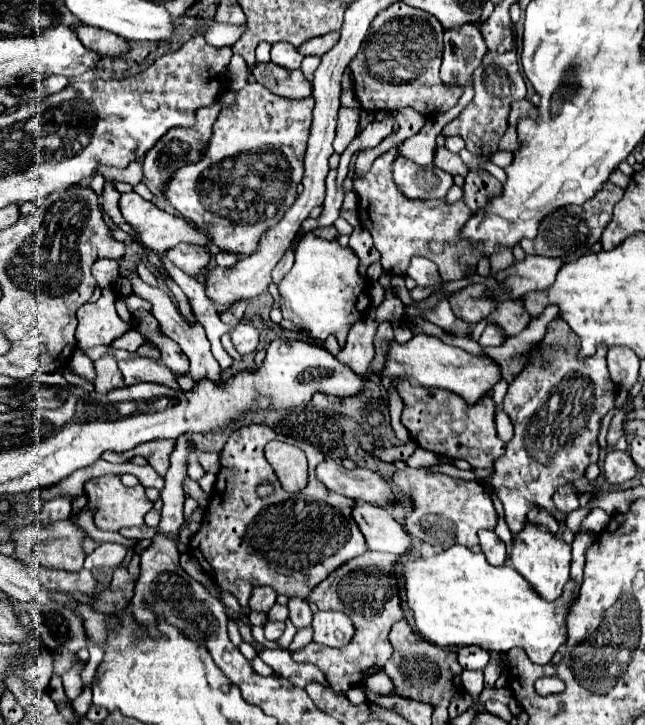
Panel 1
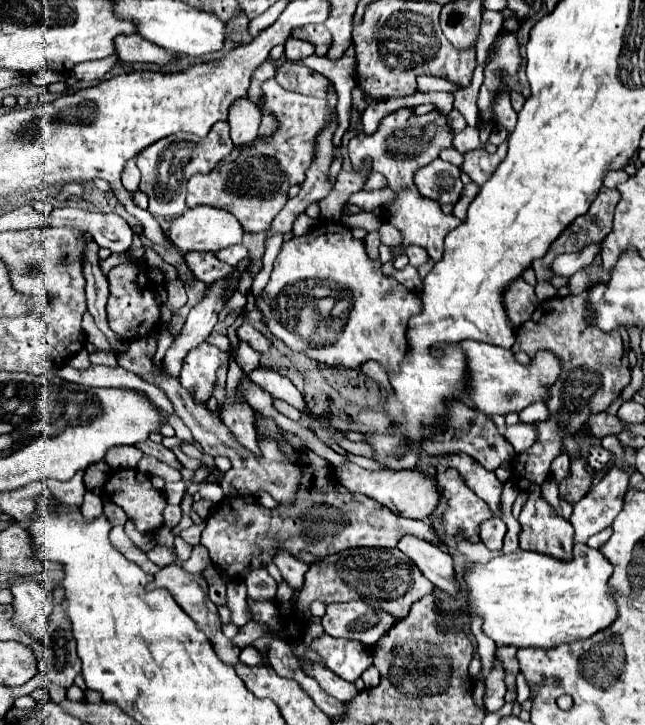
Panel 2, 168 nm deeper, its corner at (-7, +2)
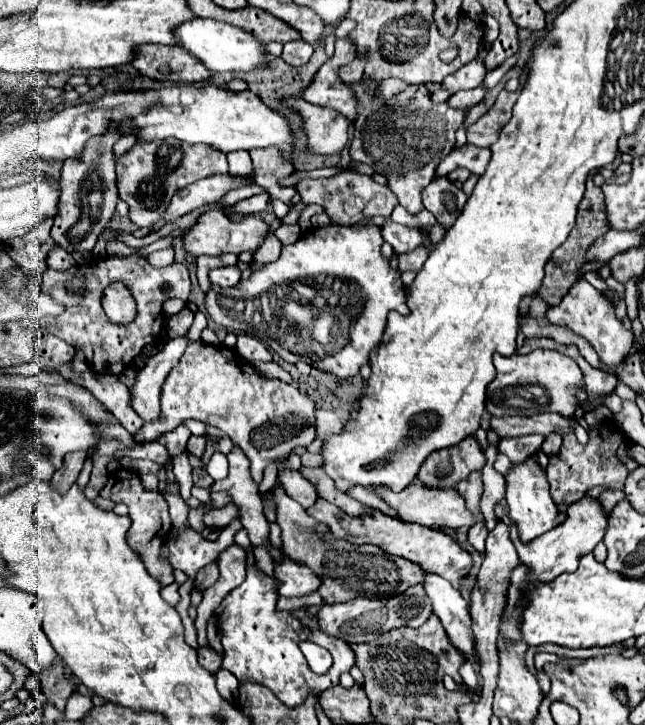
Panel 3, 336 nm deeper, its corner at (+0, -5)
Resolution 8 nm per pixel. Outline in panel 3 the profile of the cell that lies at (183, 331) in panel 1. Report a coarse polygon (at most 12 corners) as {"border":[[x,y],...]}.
{"border":[[234,445],[230,473],[208,491],[224,491],[240,511],[252,545],[268,543],[274,565],[284,553],[270,543],[258,483],[250,461]]}

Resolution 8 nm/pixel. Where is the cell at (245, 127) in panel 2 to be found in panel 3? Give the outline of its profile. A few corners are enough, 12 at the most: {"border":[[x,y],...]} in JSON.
{"border":[[248,151],[228,153],[230,173],[248,175],[252,161]]}

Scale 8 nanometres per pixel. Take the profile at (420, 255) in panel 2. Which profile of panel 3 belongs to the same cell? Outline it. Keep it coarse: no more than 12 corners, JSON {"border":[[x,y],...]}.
{"border":[[390,219],[382,239],[396,253],[410,253],[422,243],[420,229]]}

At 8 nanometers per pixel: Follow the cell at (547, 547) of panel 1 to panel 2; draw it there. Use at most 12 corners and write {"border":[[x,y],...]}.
{"border":[[531,486],[519,546],[571,558],[573,526]]}

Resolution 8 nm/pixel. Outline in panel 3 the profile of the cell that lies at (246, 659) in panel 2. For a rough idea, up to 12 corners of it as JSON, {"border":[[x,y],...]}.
{"border":[[228,669],[216,671],[218,691],[228,701],[234,701],[238,679]]}

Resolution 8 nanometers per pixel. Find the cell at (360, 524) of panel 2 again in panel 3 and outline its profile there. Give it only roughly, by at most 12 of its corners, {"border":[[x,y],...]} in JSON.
{"border":[[318,499],[334,539],[372,543],[458,585],[470,555],[446,533],[380,509],[352,517]]}

